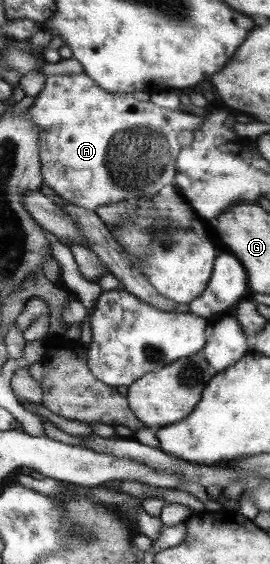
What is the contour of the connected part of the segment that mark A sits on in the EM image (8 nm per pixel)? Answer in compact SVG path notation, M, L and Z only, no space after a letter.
M88 75L45 76L42 90L26 110L36 129L39 144L39 164L43 185L62 200L67 200L84 210L94 211L97 206L110 205L122 200L156 195L166 185L174 185L178 169L175 166L179 154L180 131L196 131L204 120L179 108L169 110L140 101L130 93L108 92L101 89Z

